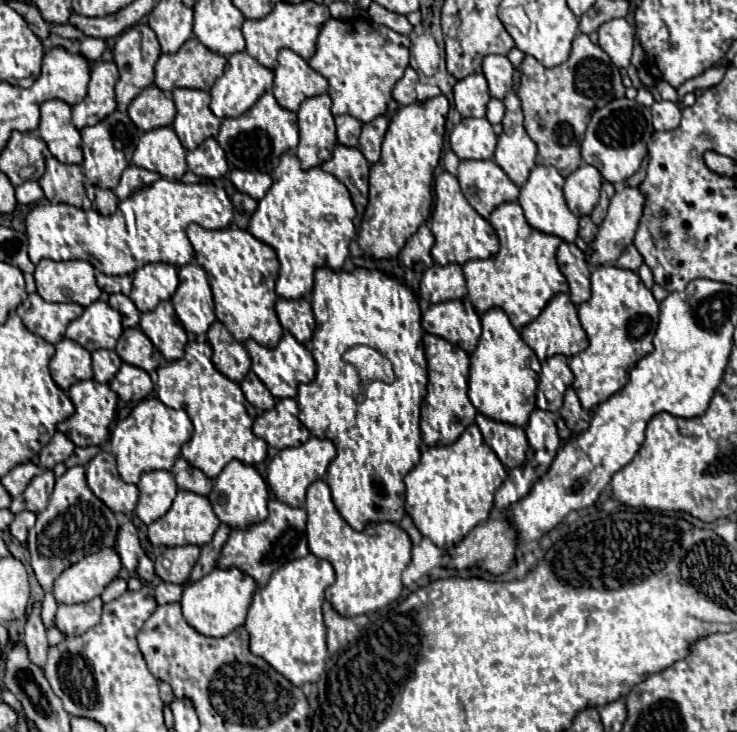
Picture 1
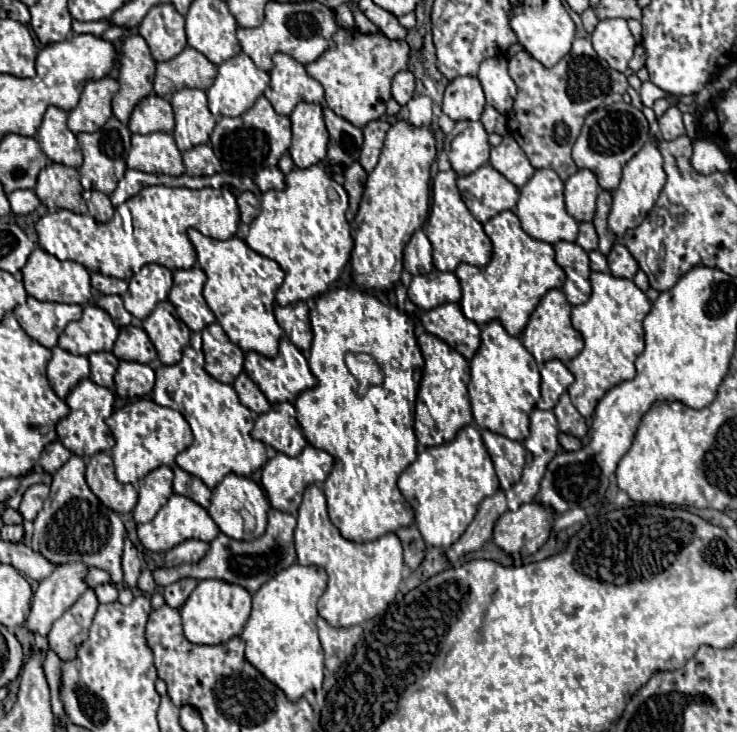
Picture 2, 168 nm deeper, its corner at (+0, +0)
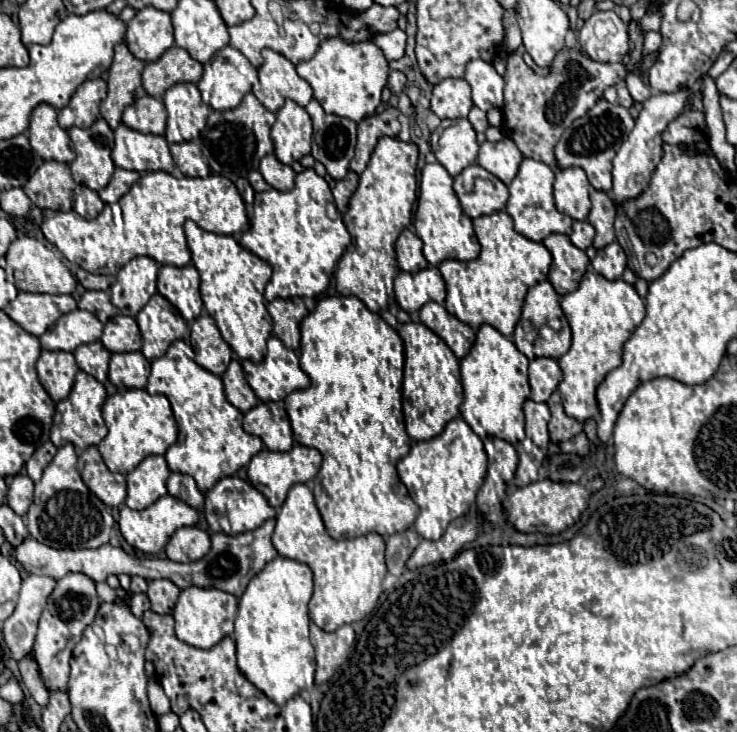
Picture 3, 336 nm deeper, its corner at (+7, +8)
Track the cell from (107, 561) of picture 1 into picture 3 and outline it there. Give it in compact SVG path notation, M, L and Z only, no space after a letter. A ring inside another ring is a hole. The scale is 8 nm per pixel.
M31 574L23 580L15 612L7 618L3 626L5 644L9 646L11 656L15 660L23 658L33 650L41 612L47 606L47 600L55 590L55 586L57 586L57 580L49 576Z

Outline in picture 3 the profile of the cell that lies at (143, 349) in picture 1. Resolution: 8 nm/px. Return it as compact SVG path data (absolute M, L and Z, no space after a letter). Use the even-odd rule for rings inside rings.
M123 314L113 316L105 324L101 342L109 352L135 352L141 350L143 346L137 322L131 316L123 316Z

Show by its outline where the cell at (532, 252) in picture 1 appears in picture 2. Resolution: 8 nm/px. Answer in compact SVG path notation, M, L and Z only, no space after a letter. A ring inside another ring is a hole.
M506 210L490 218L484 224L484 232L492 240L492 260L480 268L460 264L454 272L462 288L460 308L478 326L498 320L510 336L520 336L540 298L550 288L562 288L566 274L554 260L554 248L528 236L514 212Z

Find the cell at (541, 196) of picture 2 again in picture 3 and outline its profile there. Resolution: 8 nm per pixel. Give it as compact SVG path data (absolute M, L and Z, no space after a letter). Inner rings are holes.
M523 158L517 176L513 178L513 182L509 184L509 200L507 200L507 214L513 218L515 222L515 230L519 234L523 234L529 240L535 242L543 242L549 234L559 232L559 234L571 234L571 224L573 220L565 214L561 214L555 208L555 200L553 200L553 182L555 182L555 172L533 158Z

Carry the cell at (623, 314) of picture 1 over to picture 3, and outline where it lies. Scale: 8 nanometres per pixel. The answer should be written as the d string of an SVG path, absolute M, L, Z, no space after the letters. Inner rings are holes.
M587 272L579 288L561 298L561 308L573 330L573 344L569 352L559 358L559 366L563 370L559 392L565 412L571 418L585 422L597 414L597 386L607 376L607 372L621 366L623 344L645 318L645 302L625 280L607 280L597 272Z

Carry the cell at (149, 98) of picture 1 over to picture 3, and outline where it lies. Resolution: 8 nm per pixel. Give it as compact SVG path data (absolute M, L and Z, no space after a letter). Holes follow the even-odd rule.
M141 96L123 112L123 124L143 134L163 134L167 122L165 104L155 96Z

